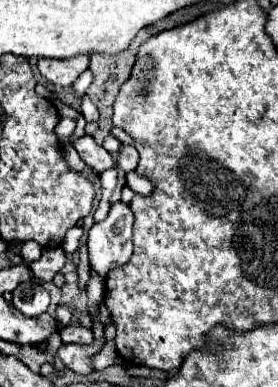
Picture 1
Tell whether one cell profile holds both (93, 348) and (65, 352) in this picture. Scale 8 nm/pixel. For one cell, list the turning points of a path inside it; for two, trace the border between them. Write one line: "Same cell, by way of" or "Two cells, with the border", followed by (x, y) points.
Same cell, by way of (78, 351)

